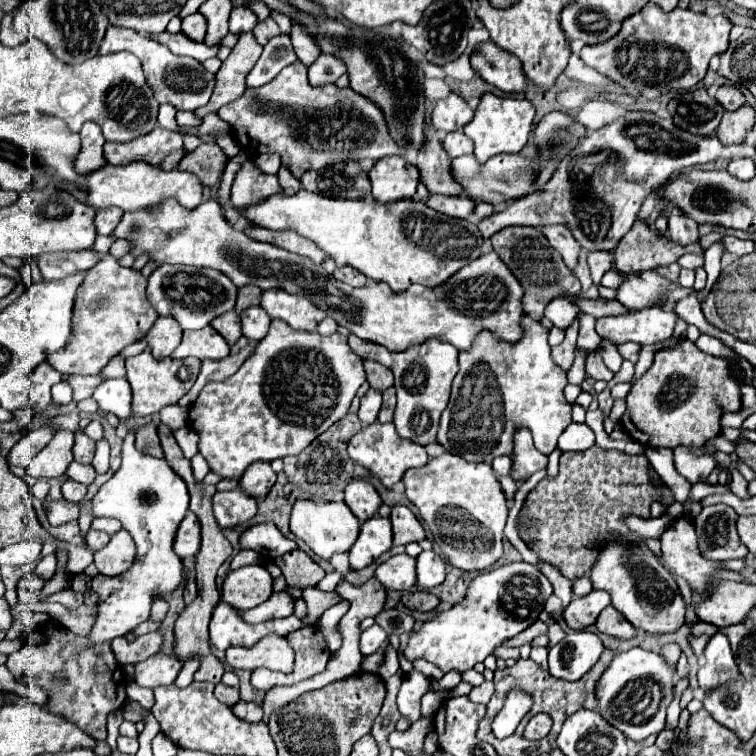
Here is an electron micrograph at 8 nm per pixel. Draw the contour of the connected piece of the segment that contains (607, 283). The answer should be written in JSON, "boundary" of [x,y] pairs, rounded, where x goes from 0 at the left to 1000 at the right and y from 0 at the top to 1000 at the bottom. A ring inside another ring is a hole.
{"boundary":[[[806,357],[796,366],[794,376],[804,381],[817,381],[823,374],[823,370],[825,370],[824,362]]]}

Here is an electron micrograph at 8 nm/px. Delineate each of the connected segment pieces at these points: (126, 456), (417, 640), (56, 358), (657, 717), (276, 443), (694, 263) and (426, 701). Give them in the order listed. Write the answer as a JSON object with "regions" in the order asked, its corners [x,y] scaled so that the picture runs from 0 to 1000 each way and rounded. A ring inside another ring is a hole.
{"regions":[[[[172,571],[161,587],[161,616],[124,656],[122,680],[124,684],[156,685],[161,698],[175,706],[183,730],[175,751],[164,757],[164,762],[127,762],[122,767],[122,780],[132,788],[130,820],[116,841],[122,849],[130,852],[177,833],[198,817],[204,791],[228,786],[238,770],[243,770],[243,749],[230,733],[228,720],[246,675],[249,646],[243,635],[220,614],[220,608],[183,598],[177,590],[177,571]]],[[[677,743],[635,757],[622,770],[616,788],[606,799],[590,810],[579,810],[571,820],[548,825],[534,857],[534,870],[542,876],[558,870],[579,881],[587,892],[595,886],[611,892],[627,884],[627,878],[640,876],[643,868],[653,865],[653,860],[669,847],[685,841],[701,825],[706,825],[728,786],[730,772],[725,765],[696,743]]],[[[138,336],[135,344],[116,357],[108,378],[103,381],[93,450],[82,463],[66,468],[61,479],[82,497],[132,495],[153,468],[159,468],[169,455],[188,450],[196,434],[206,426],[206,410],[193,397],[190,384],[193,368],[188,360],[161,354],[151,339]]],[[[836,857],[815,865],[788,902],[791,944],[833,979],[852,979],[860,971],[873,971],[881,955],[881,934],[892,923],[889,894],[892,884],[868,862]]],[[[360,423],[354,442],[339,455],[339,466],[317,484],[317,489],[310,497],[304,497],[304,500],[299,500],[294,505],[278,505],[278,508],[272,508],[267,513],[265,524],[259,526],[259,532],[254,534],[254,540],[251,540],[251,558],[265,571],[265,587],[262,587],[262,593],[270,601],[270,606],[275,608],[280,624],[291,627],[294,632],[317,632],[323,627],[323,622],[333,611],[339,611],[339,608],[360,611],[362,606],[376,606],[376,603],[384,603],[384,601],[397,601],[415,579],[421,579],[426,571],[431,571],[431,566],[437,566],[442,558],[447,558],[452,550],[458,550],[466,526],[471,524],[474,513],[481,505],[484,505],[484,492],[479,487],[479,474],[471,466],[466,466],[466,460],[460,458],[460,444],[452,444],[452,442],[423,444],[421,439],[397,439],[397,437],[381,434],[381,429],[376,429],[373,423]]],[[[905,336],[897,349],[902,354],[913,354],[913,357],[921,357],[921,354],[929,354],[931,352],[931,339],[929,336]]],[[[577,913],[563,915],[563,918],[561,918],[561,923],[558,923],[558,947],[563,947],[563,950],[574,947],[574,944],[577,944],[577,939],[582,937],[585,926],[587,926],[587,923],[585,923]]]]}

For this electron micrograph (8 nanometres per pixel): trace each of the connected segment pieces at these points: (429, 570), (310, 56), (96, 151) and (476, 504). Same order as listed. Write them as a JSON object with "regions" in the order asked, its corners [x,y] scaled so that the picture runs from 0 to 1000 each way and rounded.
{"regions":[[[[574,728],[558,730],[550,741],[553,741],[553,775],[556,778],[569,780],[587,770],[590,741],[579,730],[574,730]]],[[[397,32],[386,34],[384,50],[386,50],[386,61],[389,61],[392,74],[397,82],[402,82],[402,87],[410,87],[423,74],[423,69],[418,69],[418,56],[413,56],[410,48],[402,48],[402,38]]],[[[114,161],[111,169],[106,172],[106,201],[101,206],[101,228],[103,230],[119,230],[140,217],[135,206],[135,193],[138,193],[138,180],[130,164]]],[[[587,598],[558,619],[542,619],[534,632],[537,656],[566,693],[574,717],[590,741],[616,757],[648,751],[665,733],[667,697],[672,685],[669,657],[648,614],[627,614]]]]}

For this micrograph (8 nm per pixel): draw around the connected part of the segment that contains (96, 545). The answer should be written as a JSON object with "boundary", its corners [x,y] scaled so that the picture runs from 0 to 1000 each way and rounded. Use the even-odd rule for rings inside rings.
{"boundary":[[[116,701],[114,706],[114,720],[122,725],[122,728],[132,728],[143,720],[146,709],[140,704],[132,704],[132,701]]]}

